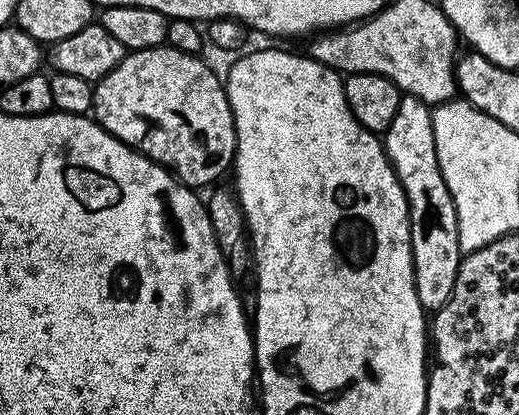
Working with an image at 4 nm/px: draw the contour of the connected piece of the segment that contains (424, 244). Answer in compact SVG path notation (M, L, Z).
M411 96L401 97L398 112L394 112L394 120L390 128L384 131L382 141L390 164L396 169L398 180L406 192L418 300L425 311L435 312L444 307L454 292L454 280L458 276L462 251L458 244L454 200L438 168L429 103Z

